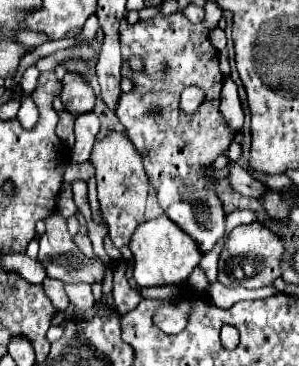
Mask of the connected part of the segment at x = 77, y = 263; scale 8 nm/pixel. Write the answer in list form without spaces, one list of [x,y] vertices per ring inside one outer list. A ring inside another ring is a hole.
[[[58,211],[52,213],[46,219],[46,233],[40,237],[40,253],[38,253],[38,259],[44,261],[44,263],[48,263],[48,277],[60,279],[62,283],[88,283],[88,285],[94,285],[94,283],[102,283],[104,281],[106,267],[104,267],[102,259],[100,257],[88,259],[86,255],[82,255],[78,251],[78,247],[74,245],[72,237],[68,233],[66,219]]]

